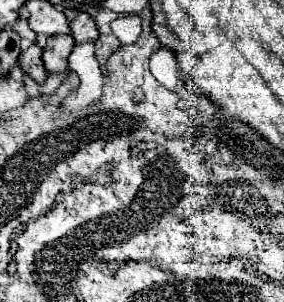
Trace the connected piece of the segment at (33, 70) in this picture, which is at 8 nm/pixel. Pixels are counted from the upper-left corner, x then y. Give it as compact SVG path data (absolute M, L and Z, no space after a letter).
M32 44L28 50L24 50L20 56L18 56L18 62L22 66L22 70L32 76L36 82L44 82L46 80L46 70L44 70L44 64L42 64L42 48L38 44Z

